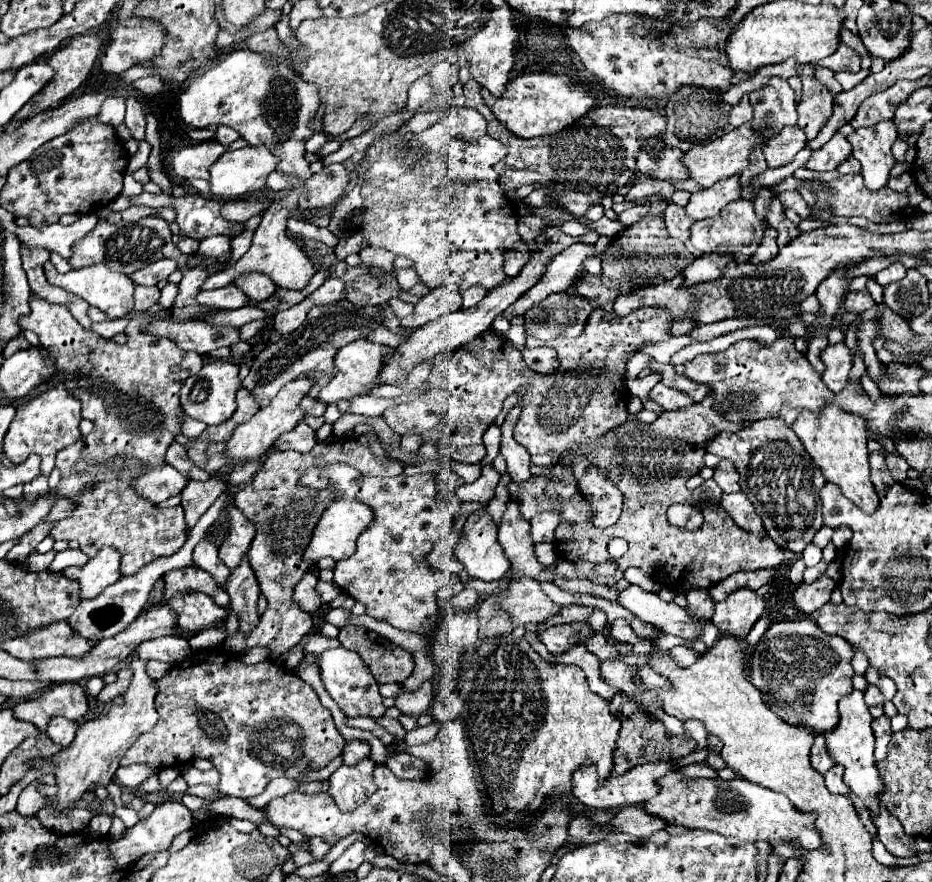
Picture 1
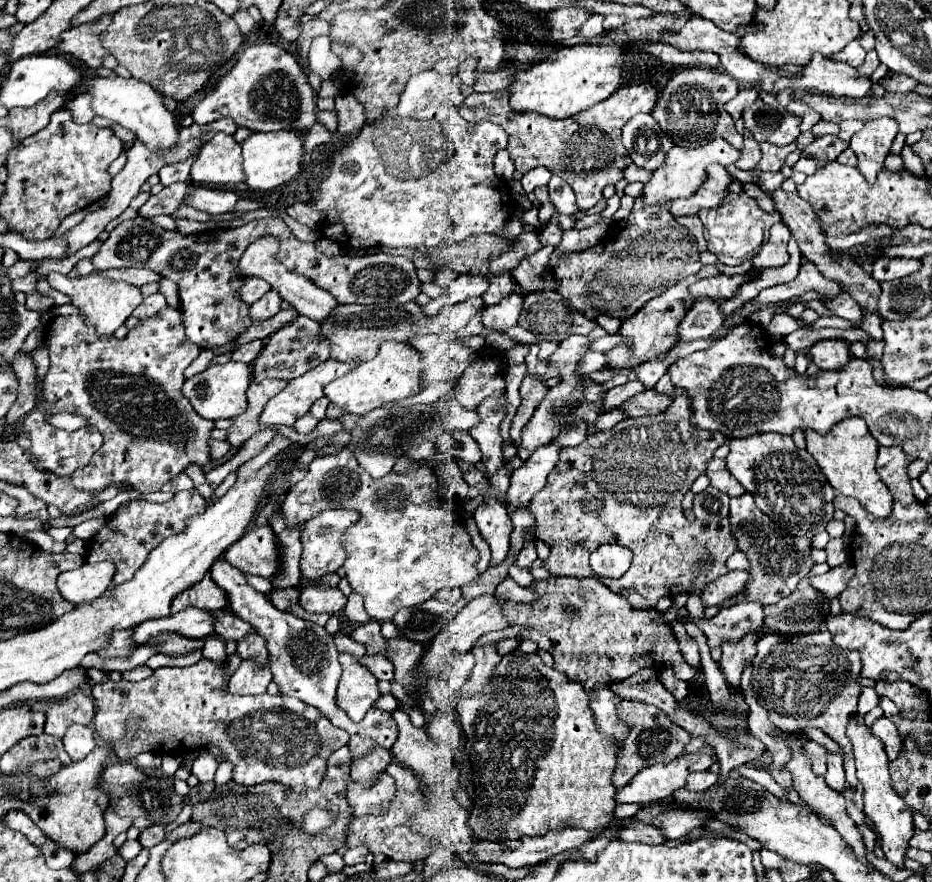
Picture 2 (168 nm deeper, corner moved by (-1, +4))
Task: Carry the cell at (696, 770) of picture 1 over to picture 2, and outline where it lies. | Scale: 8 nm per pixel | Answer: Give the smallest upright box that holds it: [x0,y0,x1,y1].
[685,771,717,791]

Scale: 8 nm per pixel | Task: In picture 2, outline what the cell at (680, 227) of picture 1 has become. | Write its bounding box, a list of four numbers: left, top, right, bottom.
[677,215,707,253]

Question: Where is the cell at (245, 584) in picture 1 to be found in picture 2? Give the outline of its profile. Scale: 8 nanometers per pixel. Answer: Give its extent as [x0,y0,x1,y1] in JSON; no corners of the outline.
[237,631,267,665]

